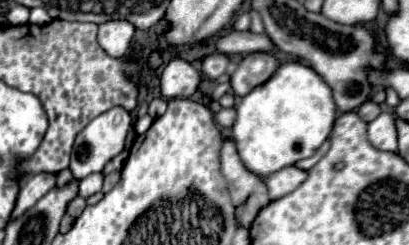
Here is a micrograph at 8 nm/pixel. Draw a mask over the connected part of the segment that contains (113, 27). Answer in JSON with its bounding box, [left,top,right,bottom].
[97,20,135,56]

